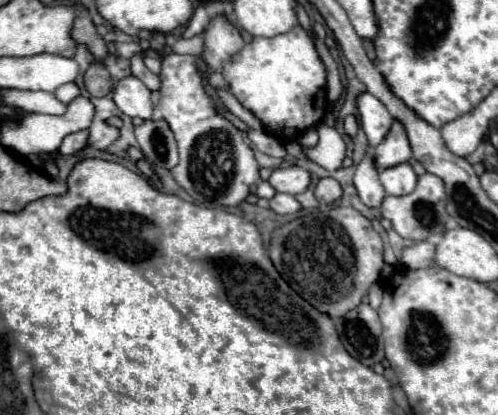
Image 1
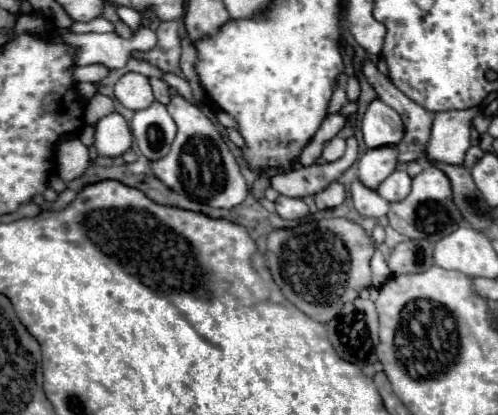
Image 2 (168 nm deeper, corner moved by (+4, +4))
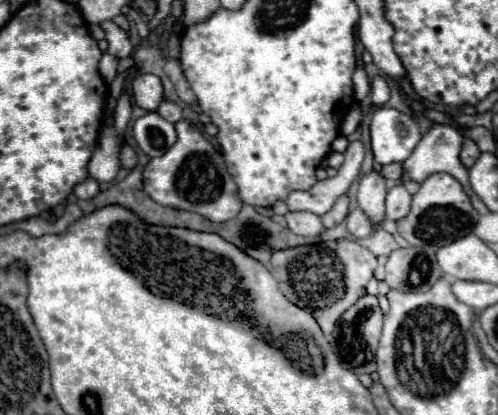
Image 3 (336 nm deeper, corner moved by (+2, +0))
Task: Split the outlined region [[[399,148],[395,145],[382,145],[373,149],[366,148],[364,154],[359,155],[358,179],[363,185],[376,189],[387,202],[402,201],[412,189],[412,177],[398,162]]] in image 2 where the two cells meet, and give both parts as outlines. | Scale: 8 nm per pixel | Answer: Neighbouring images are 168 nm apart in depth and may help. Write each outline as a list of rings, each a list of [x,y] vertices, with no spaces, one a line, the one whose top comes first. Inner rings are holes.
[[[398,144],[366,148],[366,152],[359,155],[357,160],[358,179],[363,185],[377,190],[379,184],[400,167],[398,155]]]
[[[400,166],[379,184],[376,191],[387,202],[402,201],[412,189],[412,177],[409,176],[409,173]]]

